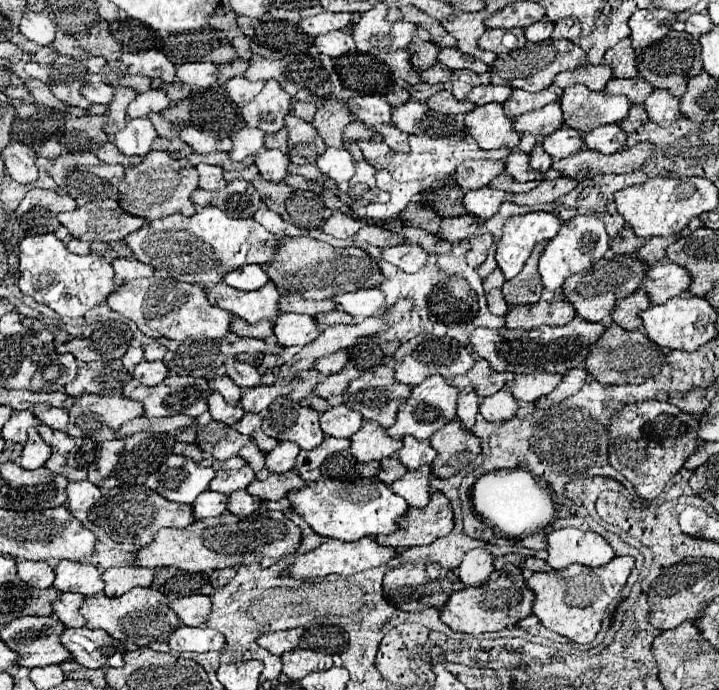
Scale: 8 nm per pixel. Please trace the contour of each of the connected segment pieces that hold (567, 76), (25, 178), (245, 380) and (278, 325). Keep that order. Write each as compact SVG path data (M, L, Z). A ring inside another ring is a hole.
M585 64L581 68L577 68L577 70L561 72L555 78L555 84L561 86L561 88L569 88L573 84L585 84L591 90L603 90L611 78L613 78L613 72L605 64L599 64L599 66Z
M11 142L3 150L3 160L5 160L5 168L13 180L17 180L21 184L31 184L39 178L37 154L27 144L21 144L21 142L13 144Z
M235 362L233 366L227 366L227 376L233 378L233 382L241 388L253 388L261 384L261 374L255 366L251 364L243 364L243 362Z
M281 314L273 326L281 346L305 346L321 334L321 324L307 314Z

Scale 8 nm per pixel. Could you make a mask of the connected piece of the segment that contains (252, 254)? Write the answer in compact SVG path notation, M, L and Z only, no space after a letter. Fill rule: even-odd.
M215 206L201 208L195 216L173 214L161 220L149 220L125 238L137 260L169 272L175 280L191 284L217 284L223 274L245 264L269 264L281 238L269 234L253 218L229 218Z

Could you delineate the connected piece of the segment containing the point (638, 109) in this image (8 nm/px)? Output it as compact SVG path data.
M631 104L631 110L629 110L629 116L625 120L619 122L619 126L631 134L635 132L639 126L643 126L647 122L647 110L641 106L641 104Z

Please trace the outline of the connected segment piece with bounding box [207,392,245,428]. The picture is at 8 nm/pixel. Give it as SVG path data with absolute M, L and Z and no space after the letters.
M213 392L207 402L209 402L209 412L211 412L211 416L213 416L215 420L219 420L219 422L225 422L225 424L231 426L231 428L235 428L237 422L239 422L239 420L243 418L243 414L245 414L243 408L227 404L227 402L223 400L223 396L219 396L217 392Z

